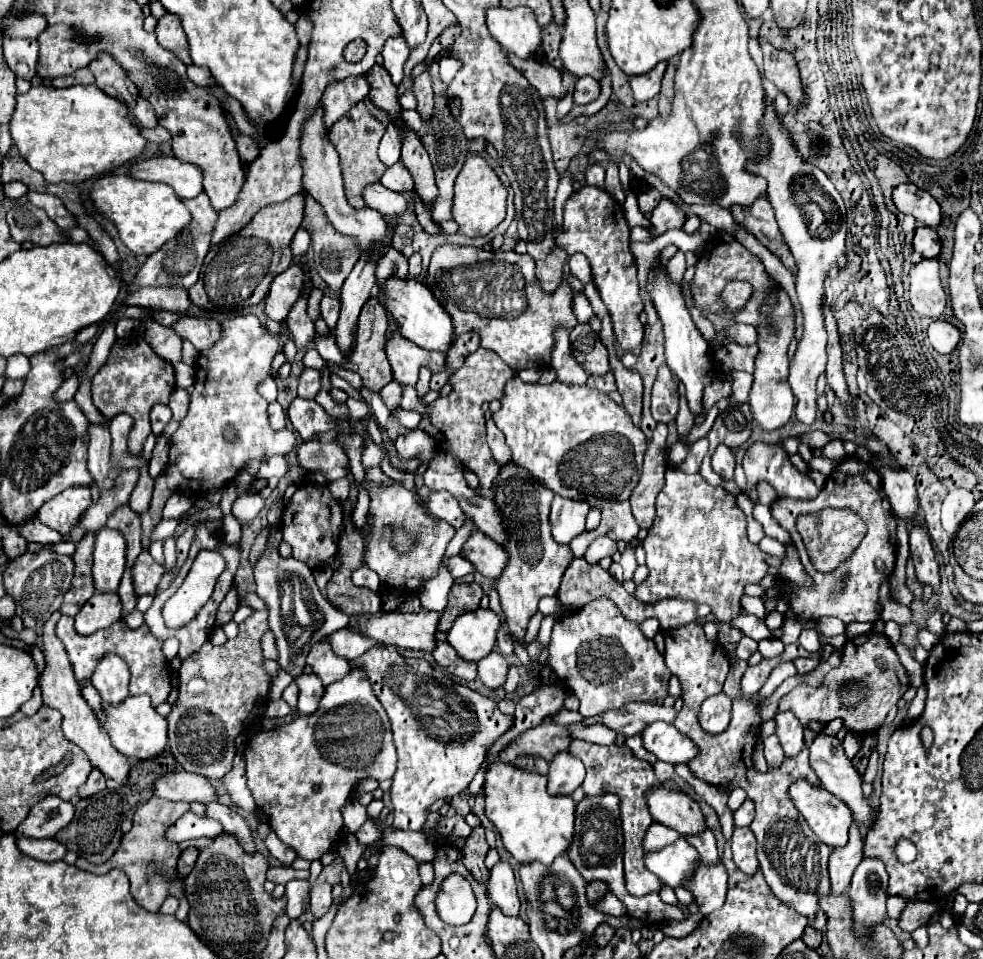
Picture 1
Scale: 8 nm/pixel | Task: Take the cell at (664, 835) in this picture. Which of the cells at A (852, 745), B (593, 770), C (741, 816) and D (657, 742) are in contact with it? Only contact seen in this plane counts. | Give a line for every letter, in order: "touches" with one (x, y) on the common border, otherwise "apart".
A: apart
B: touches (643, 837)
C: apart
D: apart

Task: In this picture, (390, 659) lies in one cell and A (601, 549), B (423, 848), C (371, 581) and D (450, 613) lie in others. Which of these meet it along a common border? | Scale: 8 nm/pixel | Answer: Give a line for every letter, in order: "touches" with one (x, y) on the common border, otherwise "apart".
A: apart
B: touches (404, 830)
C: apart
D: apart

